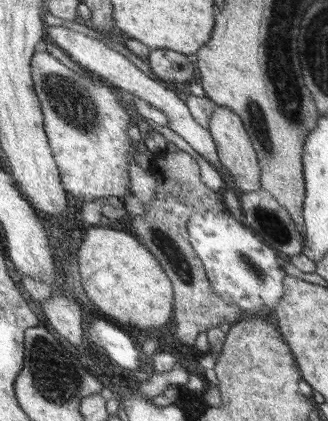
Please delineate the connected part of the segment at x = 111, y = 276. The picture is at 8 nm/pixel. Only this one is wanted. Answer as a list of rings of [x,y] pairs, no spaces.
[[[106,226],[90,228],[85,239],[79,246],[77,260],[81,280],[89,298],[111,319],[135,328],[158,329],[172,317],[172,283],[166,270],[162,270],[159,260],[156,260],[148,247],[144,248],[134,236],[122,230],[110,230]]]

